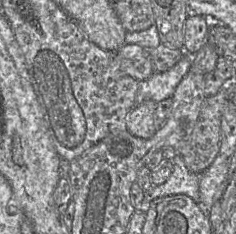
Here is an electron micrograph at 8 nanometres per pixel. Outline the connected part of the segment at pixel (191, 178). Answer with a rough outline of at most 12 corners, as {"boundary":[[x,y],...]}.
{"boundary":[[181,155],[172,159],[167,181],[145,192],[146,213],[154,199],[183,194],[200,203],[200,175]]}

